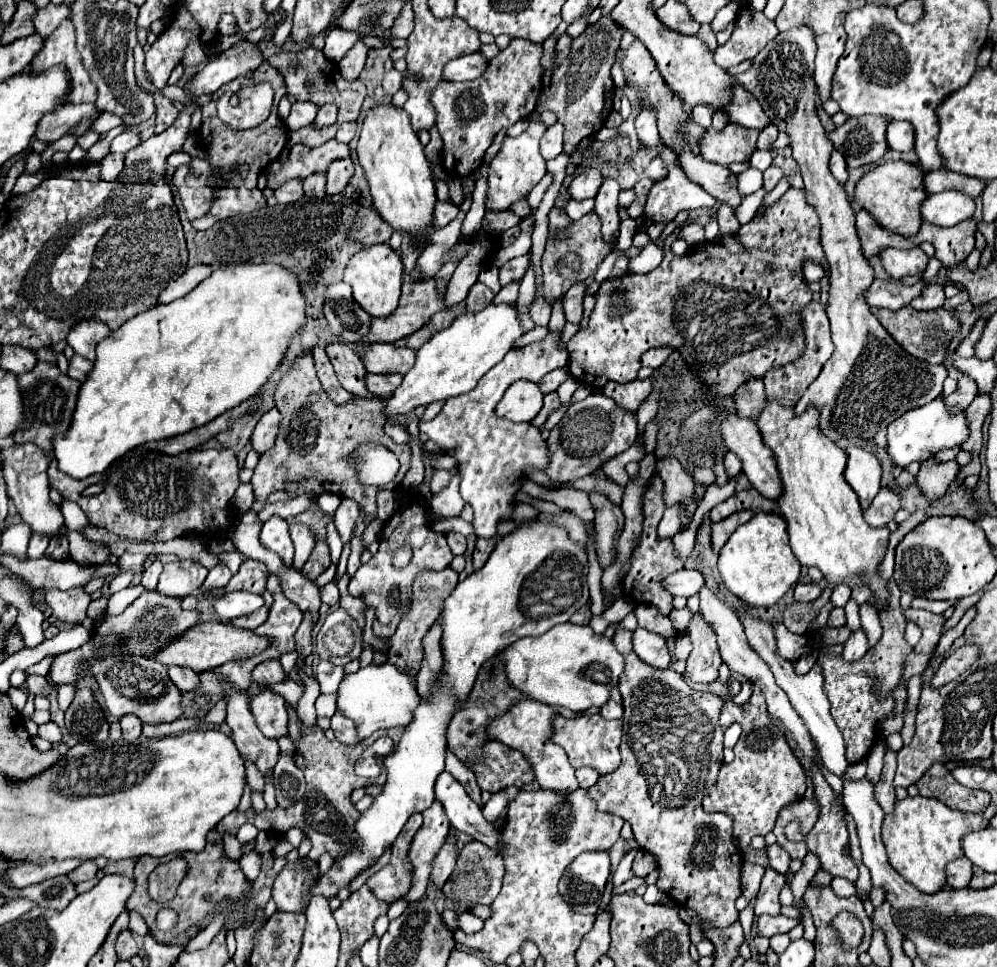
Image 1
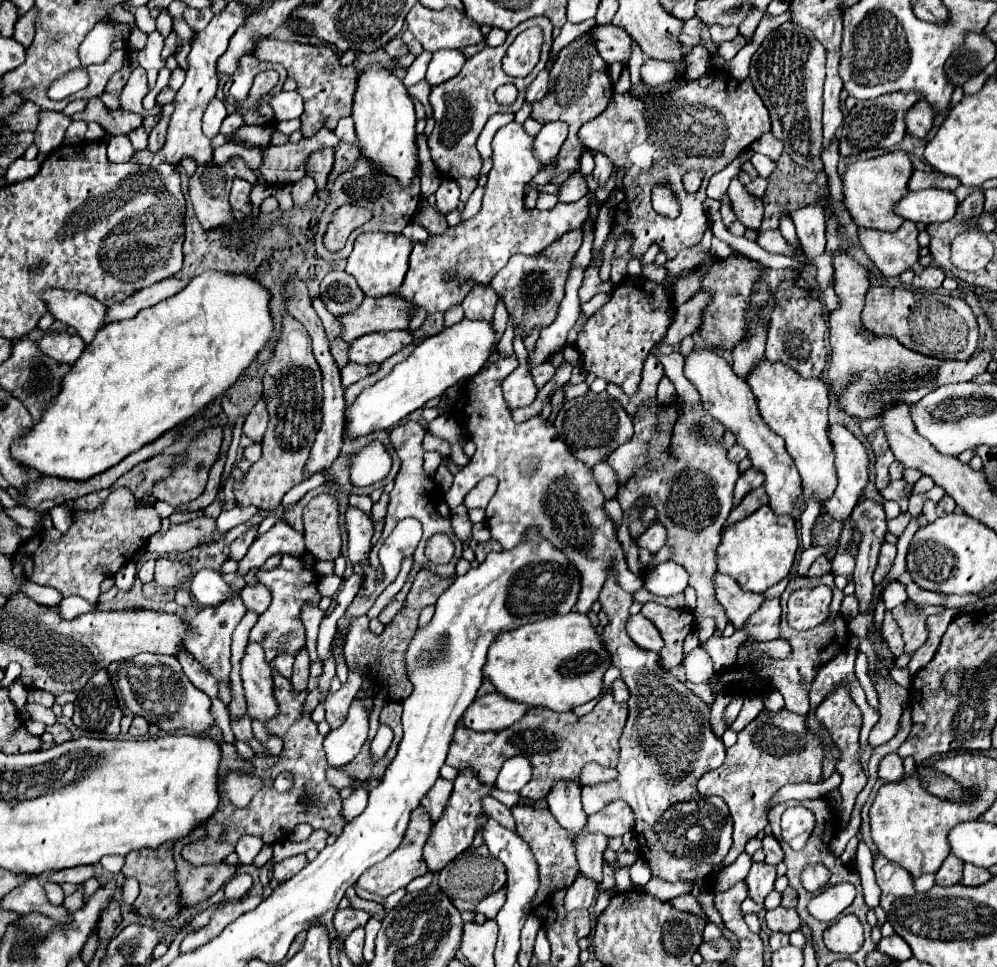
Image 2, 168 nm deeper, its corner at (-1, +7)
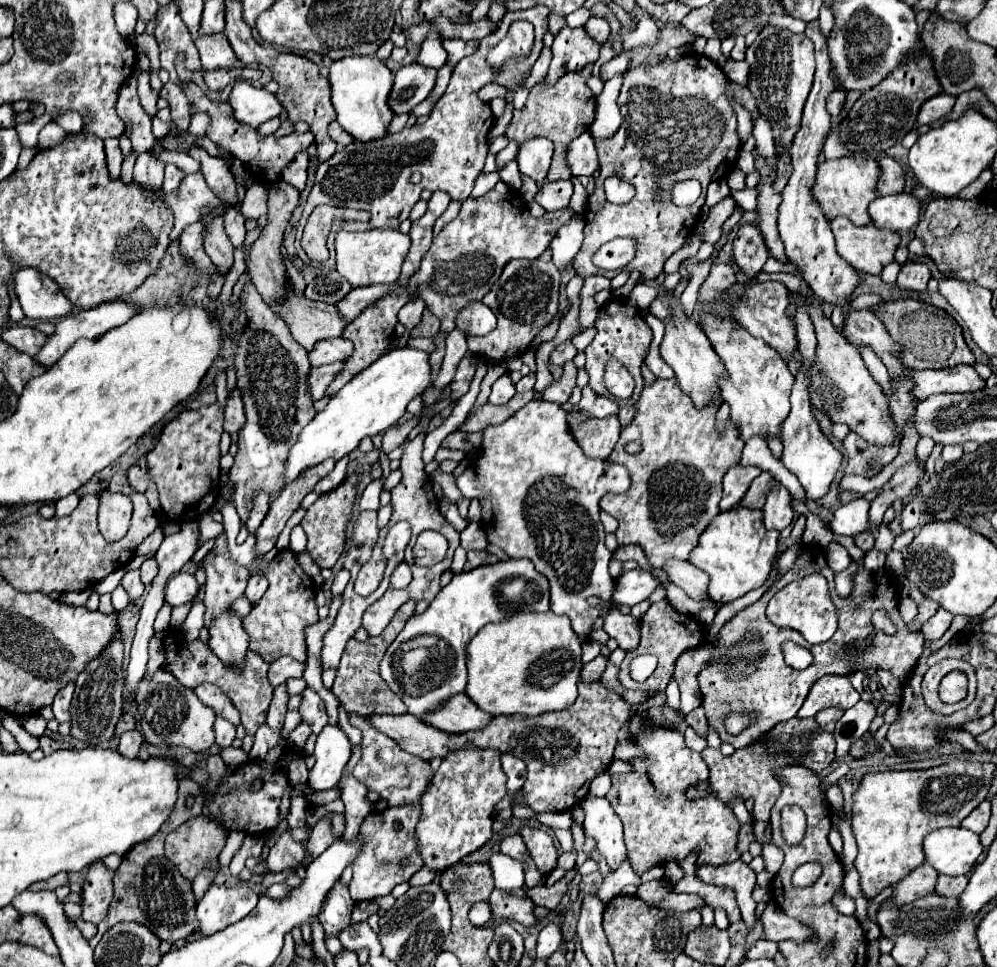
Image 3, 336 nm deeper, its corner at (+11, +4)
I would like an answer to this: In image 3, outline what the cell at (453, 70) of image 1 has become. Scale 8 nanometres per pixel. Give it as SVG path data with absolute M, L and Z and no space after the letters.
M420 63L404 65L394 75L394 87L392 87L388 105L396 115L410 113L420 101L428 97L434 85L436 85L434 67L424 67Z

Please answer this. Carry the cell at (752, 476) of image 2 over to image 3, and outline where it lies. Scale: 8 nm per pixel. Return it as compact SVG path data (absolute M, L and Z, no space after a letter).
M736 465L732 467L726 475L724 475L724 497L720 501L720 509L728 511L734 505L740 503L740 499L744 497L744 493L748 491L750 483L762 473L760 467L742 467Z

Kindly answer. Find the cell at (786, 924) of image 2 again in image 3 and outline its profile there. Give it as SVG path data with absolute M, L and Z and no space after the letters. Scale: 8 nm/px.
M770 901L760 917L762 925L764 925L764 935L770 941L784 941L784 939L792 939L792 941L806 941L806 939L816 939L816 935L812 933L812 929L804 927L798 919L792 919L788 915L784 915L784 911L780 911L780 907L776 907L776 901Z

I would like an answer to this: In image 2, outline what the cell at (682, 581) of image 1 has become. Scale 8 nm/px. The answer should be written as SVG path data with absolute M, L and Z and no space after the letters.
M672 560L656 566L644 576L644 588L656 596L676 596L688 586L688 574Z

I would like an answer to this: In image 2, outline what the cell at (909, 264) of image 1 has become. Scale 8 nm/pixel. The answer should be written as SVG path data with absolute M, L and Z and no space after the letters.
M904 220L898 232L880 232L870 228L858 228L860 246L882 276L900 276L904 270L918 262L918 228Z

